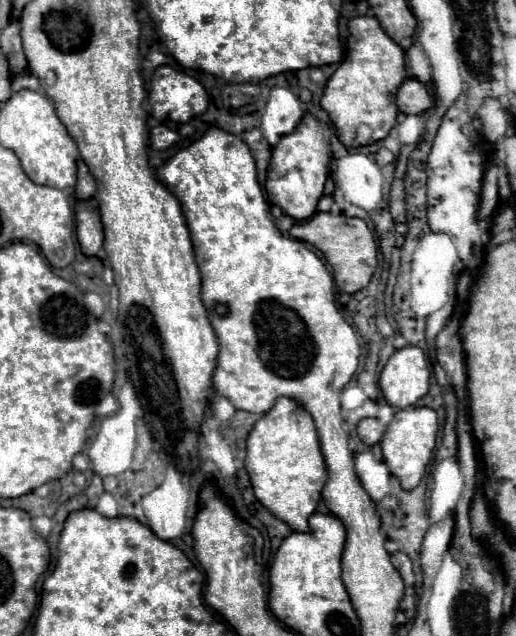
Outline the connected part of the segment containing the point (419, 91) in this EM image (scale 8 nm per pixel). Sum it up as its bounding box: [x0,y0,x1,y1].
[397,78,433,114]

